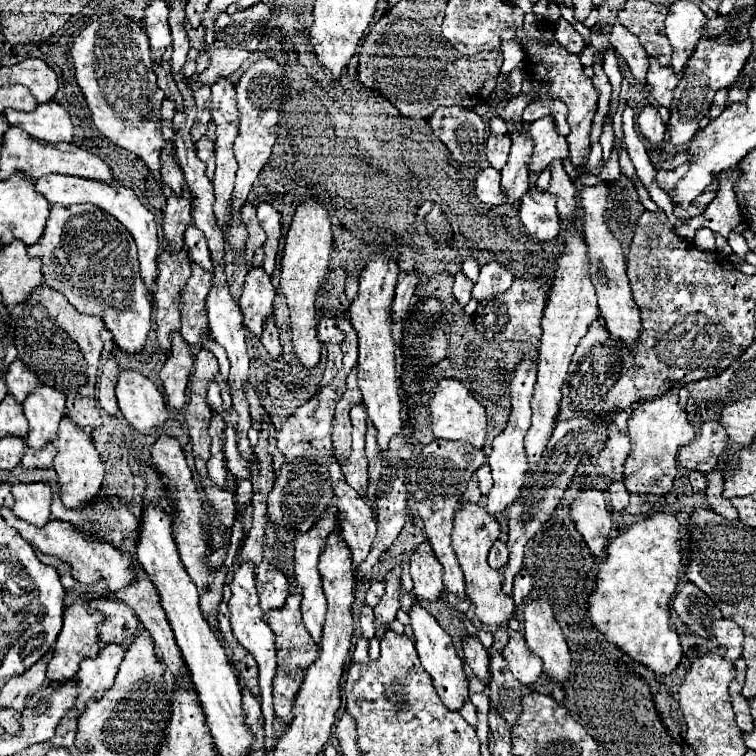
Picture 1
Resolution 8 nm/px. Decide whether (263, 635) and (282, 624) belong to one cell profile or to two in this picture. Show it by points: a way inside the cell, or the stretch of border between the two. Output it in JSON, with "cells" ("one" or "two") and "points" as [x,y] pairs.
{"cells":"two","points":[[264,613],[264,619],[269,623],[276,636],[276,672],[272,679],[272,703],[276,714]]}

